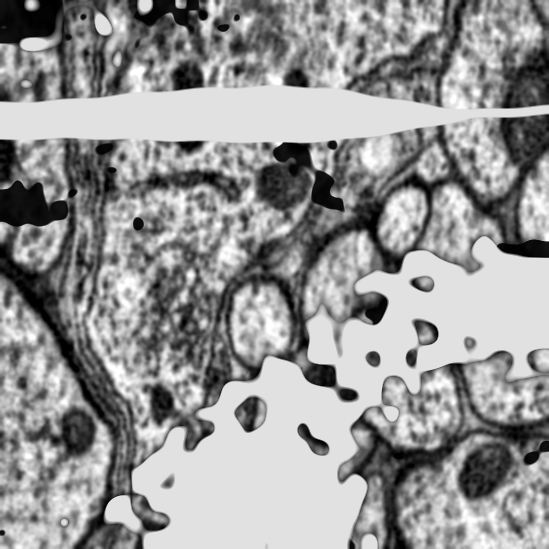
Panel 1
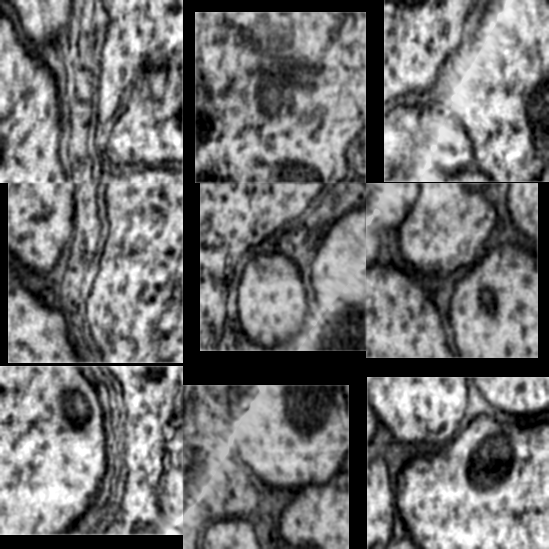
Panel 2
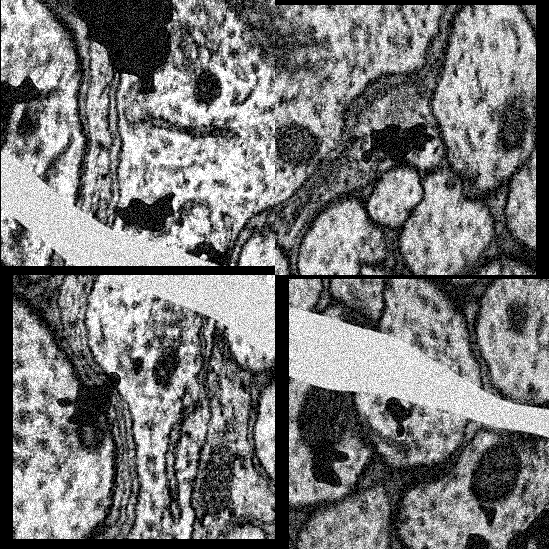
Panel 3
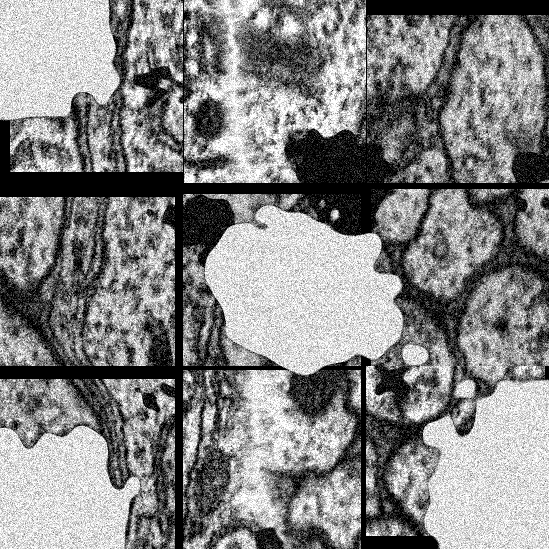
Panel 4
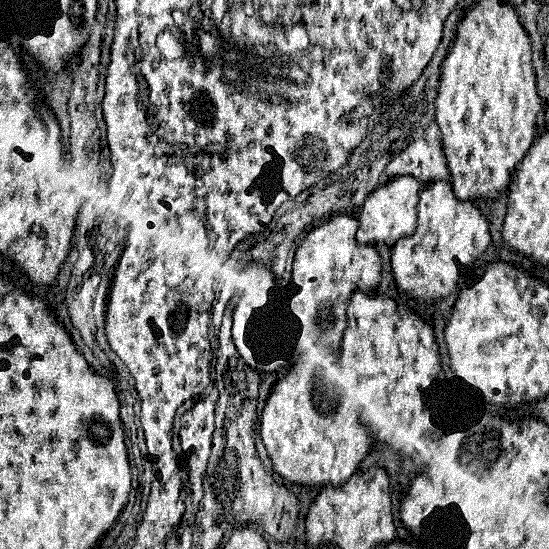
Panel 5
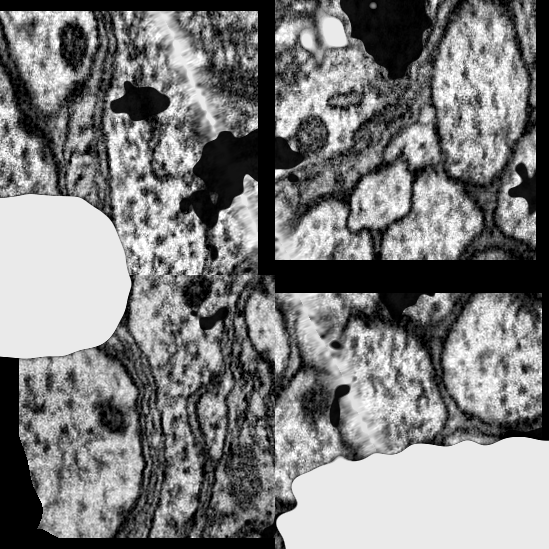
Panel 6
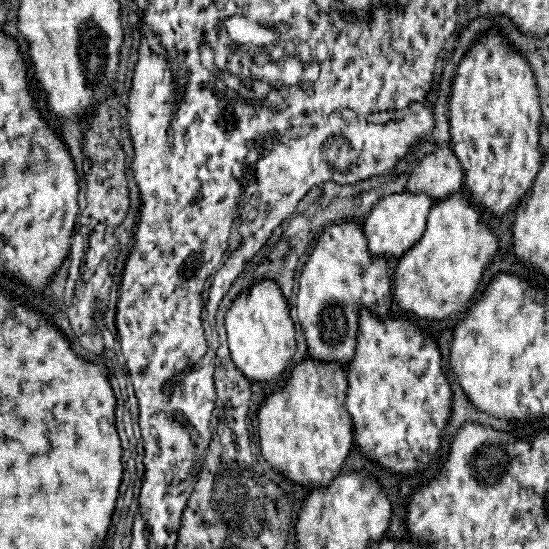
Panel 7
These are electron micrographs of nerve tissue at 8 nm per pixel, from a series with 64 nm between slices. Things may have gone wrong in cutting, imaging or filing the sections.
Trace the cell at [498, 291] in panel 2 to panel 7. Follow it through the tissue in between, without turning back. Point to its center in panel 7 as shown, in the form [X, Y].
[517, 352]

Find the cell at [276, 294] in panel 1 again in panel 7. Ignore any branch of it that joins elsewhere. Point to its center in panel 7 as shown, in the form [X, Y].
[261, 338]

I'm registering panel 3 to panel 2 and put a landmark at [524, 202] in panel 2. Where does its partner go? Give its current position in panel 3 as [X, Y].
[524, 210]

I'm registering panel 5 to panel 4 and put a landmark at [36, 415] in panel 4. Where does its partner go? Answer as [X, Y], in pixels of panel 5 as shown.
[52, 399]

